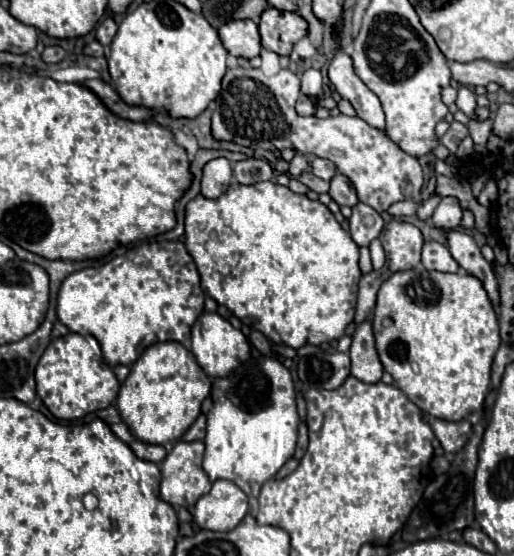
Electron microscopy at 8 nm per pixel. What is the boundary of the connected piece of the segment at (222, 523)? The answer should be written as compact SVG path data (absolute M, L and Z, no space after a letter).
M214 481L210 493L198 499L194 521L208 531L230 531L248 513L246 493L232 481Z

